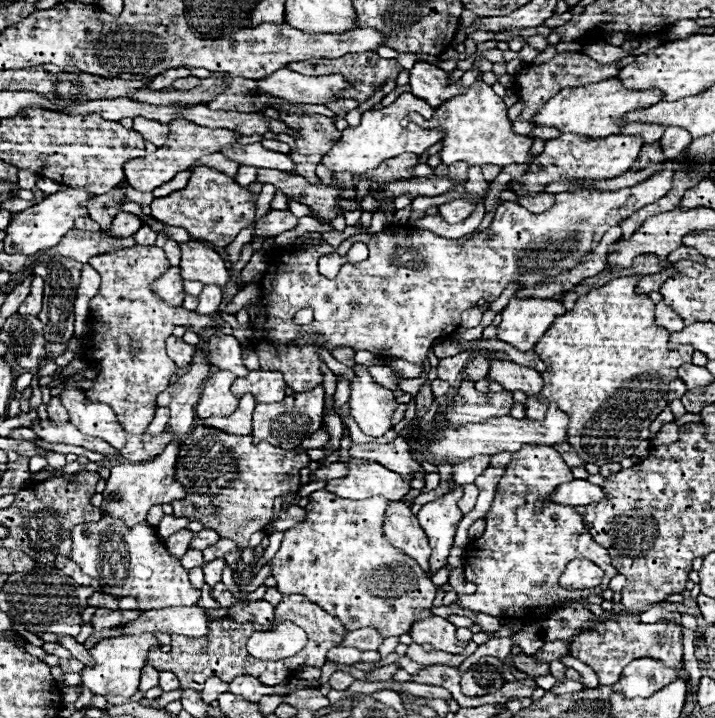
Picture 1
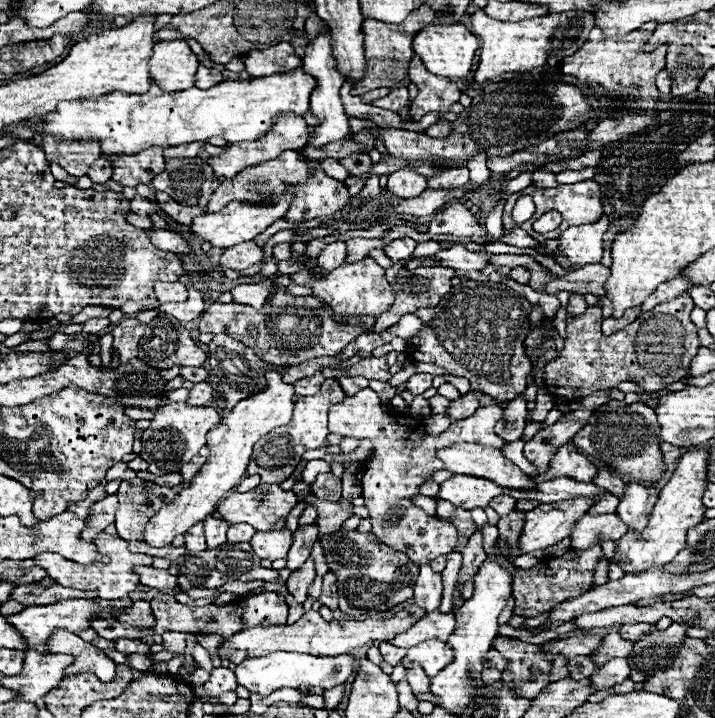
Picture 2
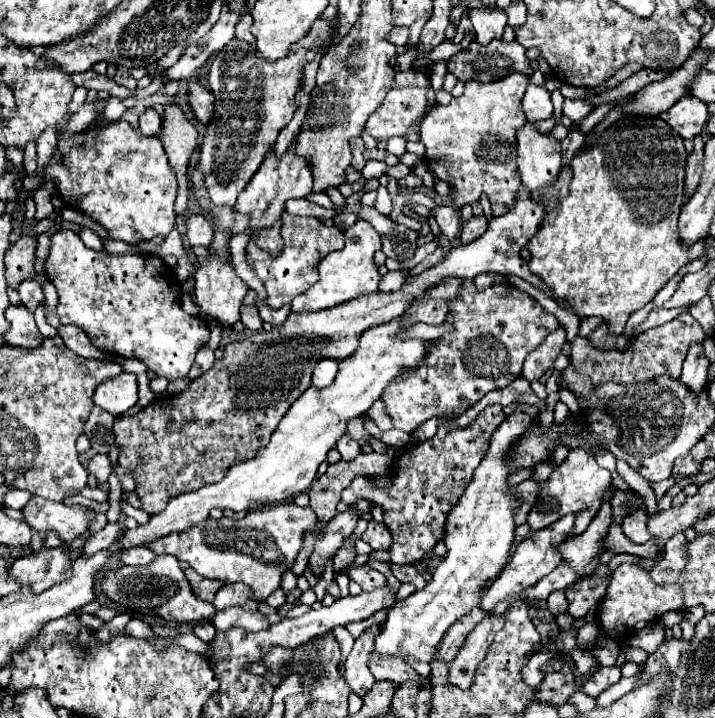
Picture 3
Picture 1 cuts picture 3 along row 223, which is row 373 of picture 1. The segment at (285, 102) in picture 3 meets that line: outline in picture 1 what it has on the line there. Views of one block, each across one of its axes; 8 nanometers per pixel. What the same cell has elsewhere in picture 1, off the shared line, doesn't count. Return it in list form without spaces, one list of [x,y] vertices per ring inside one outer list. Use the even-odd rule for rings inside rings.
[[[220,330],[206,342],[206,358],[218,370],[230,370],[236,376],[248,376],[248,368],[242,360],[242,346],[234,336],[222,334]]]

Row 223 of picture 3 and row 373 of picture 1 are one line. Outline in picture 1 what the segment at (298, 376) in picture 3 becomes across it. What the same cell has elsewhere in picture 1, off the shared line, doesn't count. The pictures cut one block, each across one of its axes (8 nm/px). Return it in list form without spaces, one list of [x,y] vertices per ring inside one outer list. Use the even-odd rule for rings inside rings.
[[[492,360],[488,380],[500,382],[510,392],[520,390],[526,396],[536,396],[544,386],[540,372],[536,372],[534,368],[518,366],[514,362],[506,362],[506,360]]]

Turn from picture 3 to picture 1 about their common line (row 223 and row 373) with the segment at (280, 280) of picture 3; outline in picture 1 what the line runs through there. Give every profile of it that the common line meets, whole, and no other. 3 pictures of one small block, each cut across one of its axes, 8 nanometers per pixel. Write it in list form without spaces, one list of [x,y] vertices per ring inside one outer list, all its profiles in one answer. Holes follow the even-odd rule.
[[[680,156],[666,164],[666,168],[648,180],[632,186],[632,188],[620,188],[616,192],[598,192],[598,190],[576,190],[576,192],[560,192],[554,194],[554,204],[542,214],[532,214],[526,208],[522,208],[516,202],[504,202],[498,206],[496,216],[492,224],[484,230],[474,234],[466,240],[466,244],[456,244],[454,240],[436,236],[428,230],[418,230],[410,226],[388,226],[382,230],[376,238],[368,234],[356,234],[344,240],[336,250],[330,246],[316,246],[312,250],[298,250],[296,246],[286,248],[274,248],[268,254],[268,268],[262,276],[262,294],[260,302],[254,306],[246,306],[250,310],[250,326],[254,330],[254,350],[260,356],[262,368],[276,368],[284,374],[284,380],[288,386],[294,388],[294,392],[308,392],[314,386],[322,384],[322,360],[316,354],[316,344],[312,346],[290,346],[288,342],[296,336],[314,336],[322,334],[326,336],[326,350],[334,350],[340,346],[350,346],[354,350],[368,350],[376,356],[390,356],[390,358],[402,358],[416,366],[426,366],[428,350],[438,338],[450,336],[460,326],[460,314],[472,306],[480,298],[486,302],[494,302],[502,290],[508,284],[524,284],[536,286],[540,280],[548,276],[558,276],[560,272],[566,272],[568,268],[574,268],[582,262],[582,252],[592,252],[598,242],[602,240],[604,232],[608,228],[620,224],[632,212],[640,210],[646,204],[652,204],[660,200],[670,188],[672,188],[672,174],[678,168]],[[352,242],[366,242],[370,256],[364,262],[356,264],[344,264],[336,278],[328,280],[322,274],[318,274],[318,258],[338,252],[340,256],[346,256]],[[312,306],[314,308],[314,320],[304,326],[296,326],[294,314],[300,308]]]

